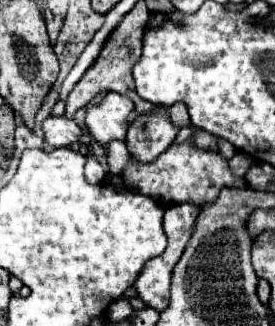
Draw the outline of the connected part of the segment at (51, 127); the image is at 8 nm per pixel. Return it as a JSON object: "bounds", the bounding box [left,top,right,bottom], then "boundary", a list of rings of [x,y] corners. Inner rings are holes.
{"bounds":[42,116,82,148],"boundary":[[[50,116],[44,120],[42,128],[44,128],[46,144],[50,144],[50,148],[70,146],[74,142],[80,142],[80,136],[82,136],[82,128],[66,116],[62,116],[62,118]]]}

